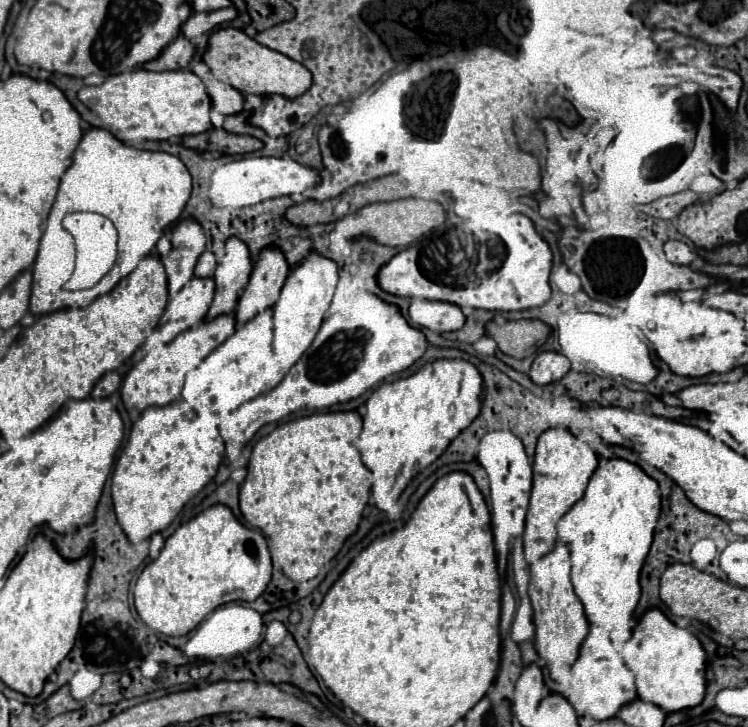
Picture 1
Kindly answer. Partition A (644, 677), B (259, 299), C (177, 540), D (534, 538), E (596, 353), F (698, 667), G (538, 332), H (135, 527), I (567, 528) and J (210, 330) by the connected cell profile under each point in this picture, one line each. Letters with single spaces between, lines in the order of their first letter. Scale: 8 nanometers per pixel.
A F
B
C
D
E
G
H
I
J

